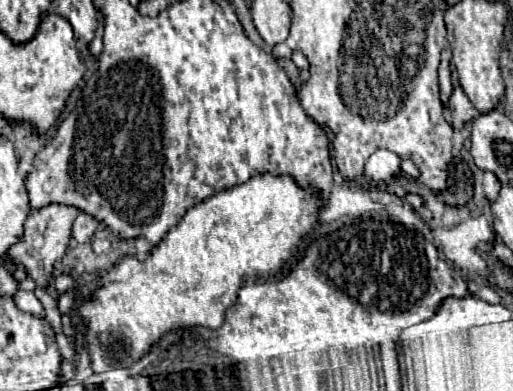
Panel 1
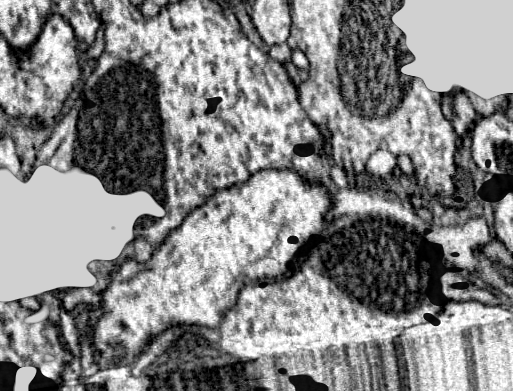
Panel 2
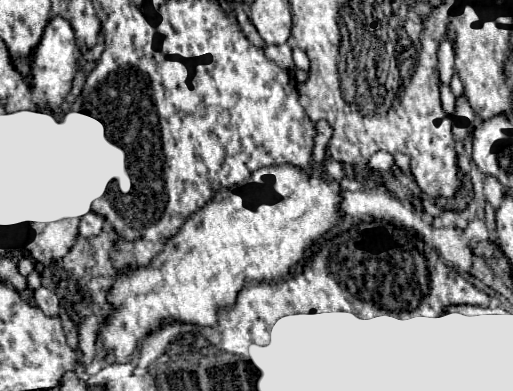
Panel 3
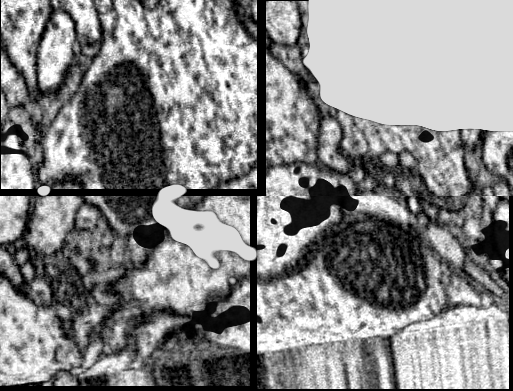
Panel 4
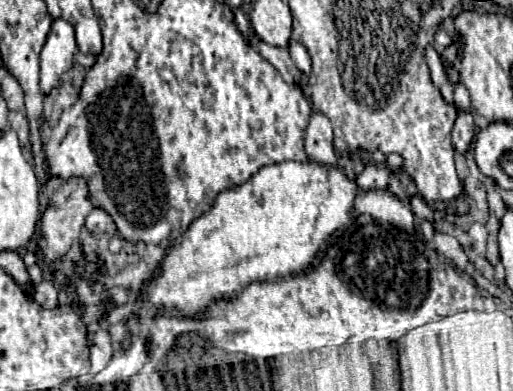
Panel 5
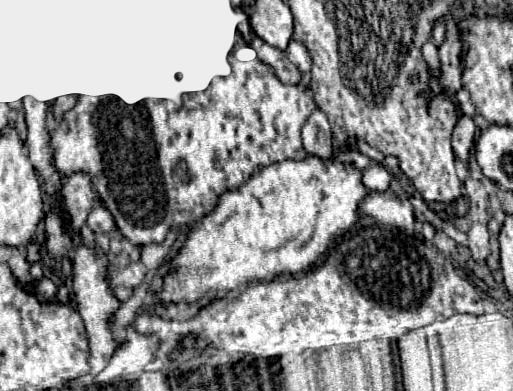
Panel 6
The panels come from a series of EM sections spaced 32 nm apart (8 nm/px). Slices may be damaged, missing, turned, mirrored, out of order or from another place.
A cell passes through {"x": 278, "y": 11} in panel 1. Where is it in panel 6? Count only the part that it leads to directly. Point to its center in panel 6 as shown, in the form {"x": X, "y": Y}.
{"x": 273, "y": 22}

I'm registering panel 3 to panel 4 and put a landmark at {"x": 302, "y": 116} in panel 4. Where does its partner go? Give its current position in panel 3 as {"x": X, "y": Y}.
{"x": 293, "y": 116}

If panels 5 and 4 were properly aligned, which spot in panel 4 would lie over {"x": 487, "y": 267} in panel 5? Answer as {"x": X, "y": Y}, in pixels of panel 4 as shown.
{"x": 482, "y": 264}

